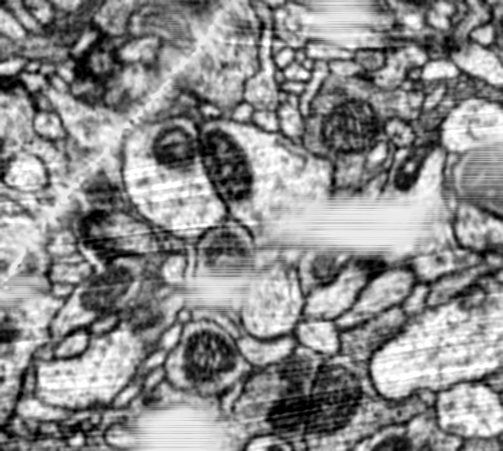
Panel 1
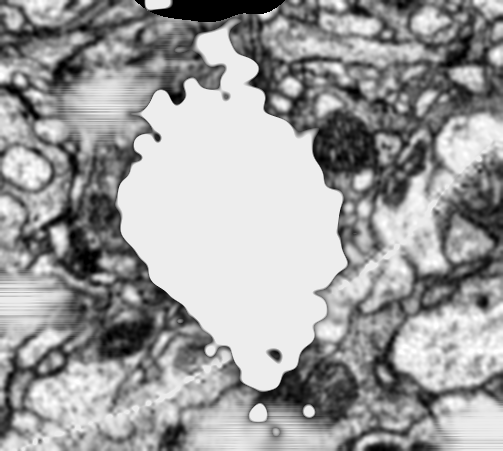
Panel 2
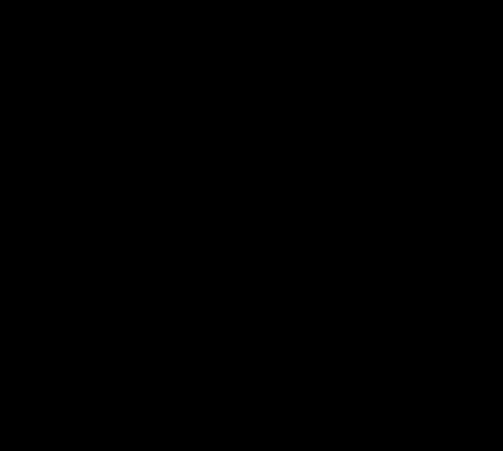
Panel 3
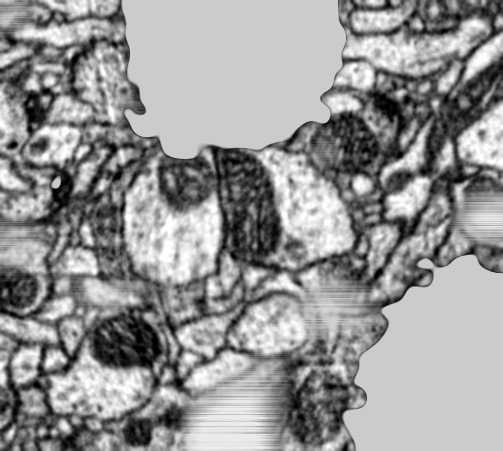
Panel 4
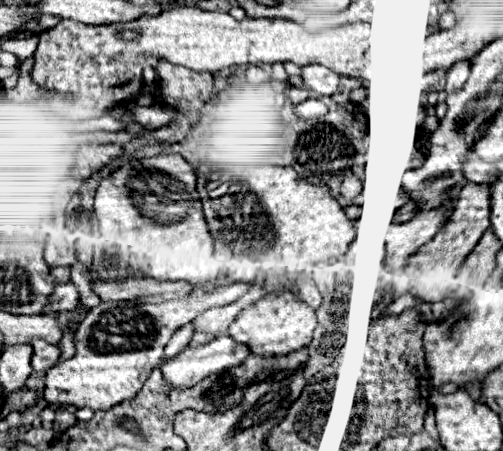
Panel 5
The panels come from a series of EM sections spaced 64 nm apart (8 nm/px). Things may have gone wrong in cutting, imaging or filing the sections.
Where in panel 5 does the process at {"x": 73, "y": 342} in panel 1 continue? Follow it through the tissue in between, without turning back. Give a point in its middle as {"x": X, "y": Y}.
{"x": 45, "y": 355}

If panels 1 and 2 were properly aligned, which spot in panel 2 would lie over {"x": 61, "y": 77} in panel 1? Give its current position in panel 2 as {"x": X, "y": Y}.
{"x": 50, "y": 83}

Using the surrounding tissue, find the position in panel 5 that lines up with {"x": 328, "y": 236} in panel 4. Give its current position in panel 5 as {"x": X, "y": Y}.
{"x": 320, "y": 233}

